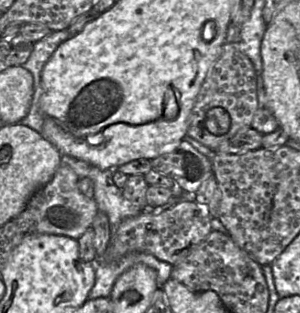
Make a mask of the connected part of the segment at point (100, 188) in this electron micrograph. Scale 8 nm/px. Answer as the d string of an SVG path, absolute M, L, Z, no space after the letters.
M61 155L61 164L72 168L80 179L84 177L92 179L98 210L109 219L110 237L123 220L143 212L144 209L127 200L123 196L122 189L115 185L112 169L101 170L87 161L69 155Z

